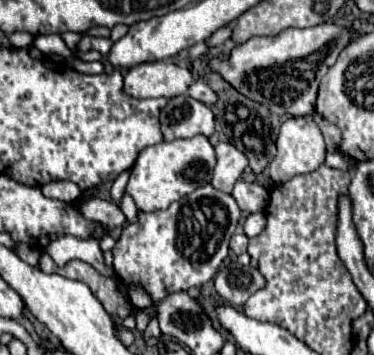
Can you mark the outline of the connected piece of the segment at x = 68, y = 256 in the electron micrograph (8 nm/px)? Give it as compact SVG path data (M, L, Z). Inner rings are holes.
M65 235L65 237L51 241L45 247L45 251L55 259L55 263L59 267L63 267L65 263L69 263L73 259L79 259L79 261L93 265L101 275L115 277L113 265L107 265L105 259L103 259L103 251L99 247L99 241L101 241L101 237L79 239L79 237L73 237L73 235Z

